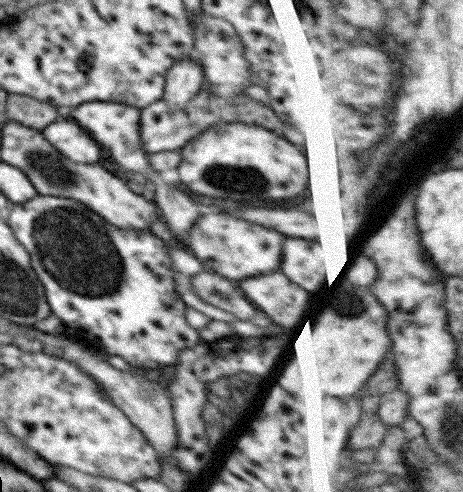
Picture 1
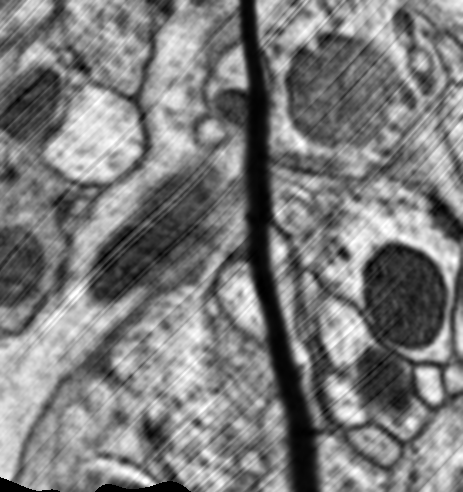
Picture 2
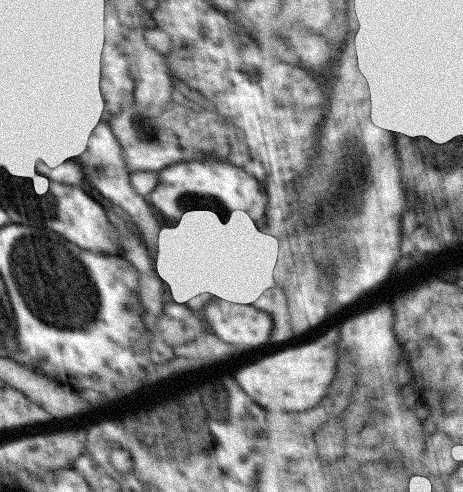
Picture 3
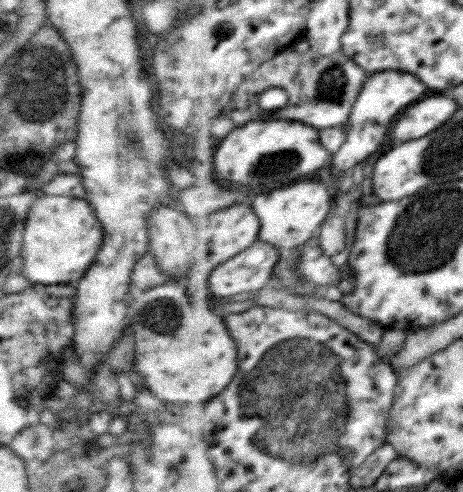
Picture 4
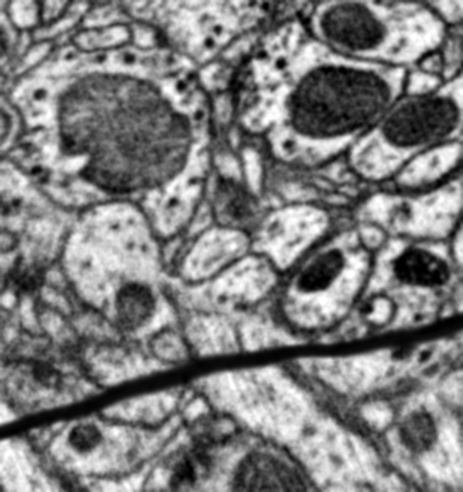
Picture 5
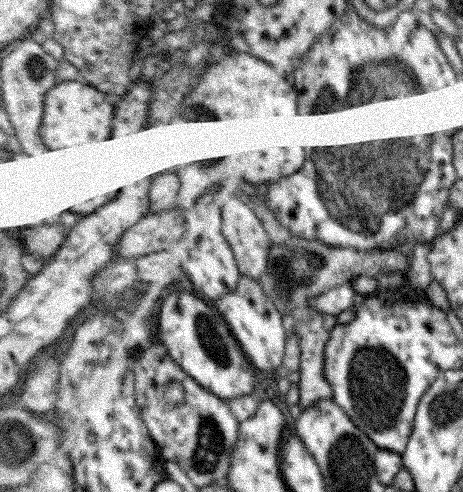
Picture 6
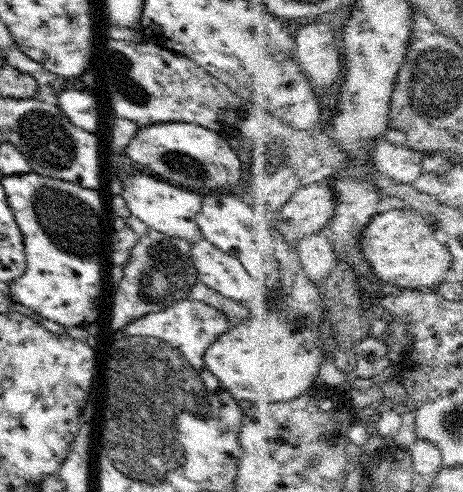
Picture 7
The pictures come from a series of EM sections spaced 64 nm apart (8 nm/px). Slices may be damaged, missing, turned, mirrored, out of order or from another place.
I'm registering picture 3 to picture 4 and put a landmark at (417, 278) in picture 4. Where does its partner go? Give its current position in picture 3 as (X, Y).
(67, 333)

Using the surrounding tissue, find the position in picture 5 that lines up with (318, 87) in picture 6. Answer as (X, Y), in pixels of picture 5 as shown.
(86, 180)

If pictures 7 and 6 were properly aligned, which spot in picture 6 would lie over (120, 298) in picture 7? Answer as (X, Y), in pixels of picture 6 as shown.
(338, 275)

